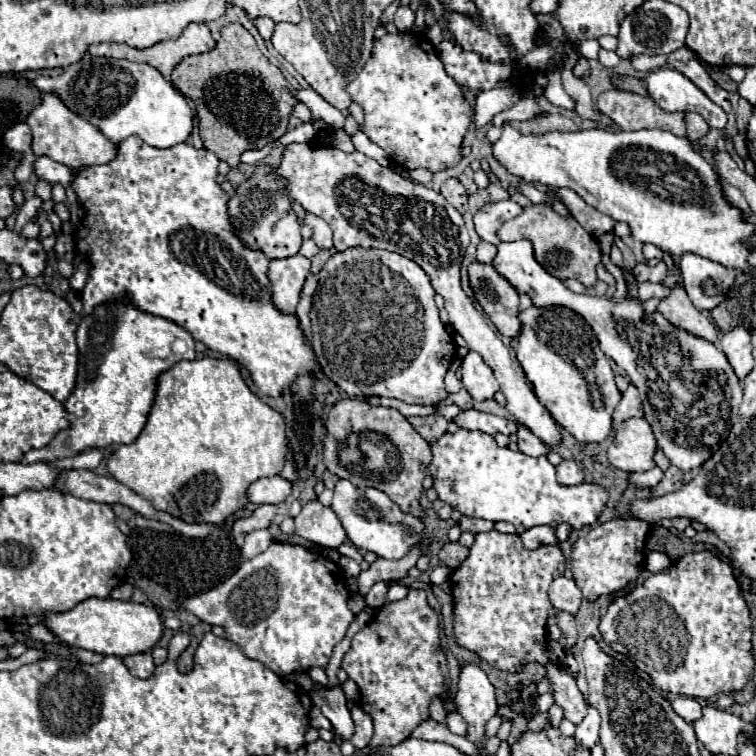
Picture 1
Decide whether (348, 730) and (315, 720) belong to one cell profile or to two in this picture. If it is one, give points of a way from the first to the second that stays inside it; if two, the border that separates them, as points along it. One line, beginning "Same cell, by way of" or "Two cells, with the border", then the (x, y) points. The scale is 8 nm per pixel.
Two cells, with the border (313, 705), (317, 705), (321, 709), (321, 712), (324, 714), (324, 717), (328, 718), (328, 721), (330, 721), (333, 727), (332, 731)

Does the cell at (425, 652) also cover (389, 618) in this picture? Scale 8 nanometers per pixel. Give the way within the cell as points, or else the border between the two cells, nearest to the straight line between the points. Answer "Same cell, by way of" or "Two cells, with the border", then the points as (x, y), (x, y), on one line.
Same cell, by way of (405, 663)

